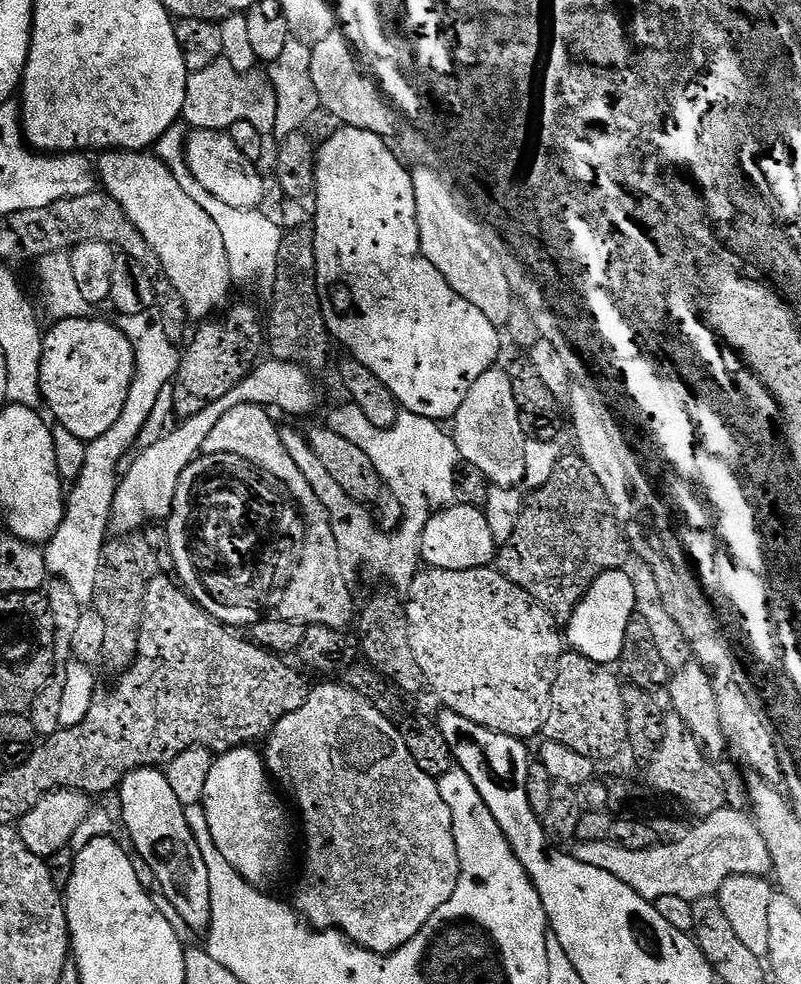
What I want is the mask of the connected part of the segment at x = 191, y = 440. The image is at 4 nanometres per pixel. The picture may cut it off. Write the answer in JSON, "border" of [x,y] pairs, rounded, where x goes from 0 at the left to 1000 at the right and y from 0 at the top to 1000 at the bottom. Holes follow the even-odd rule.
{"border":[[[335,364],[321,369],[302,388],[281,403],[268,405],[248,421],[226,428],[222,435],[216,434],[191,453],[176,456],[146,491],[142,510],[139,516],[136,538],[141,544],[164,544],[179,538],[184,533],[208,527],[215,520],[216,508],[221,504],[222,490],[232,474],[251,462],[258,442],[272,428],[300,412],[322,412],[338,416],[347,415],[367,423],[387,420],[397,409],[397,398],[386,377],[376,371],[358,366]],[[220,435],[220,436],[218,436]],[[164,472],[164,473],[162,473]]]}

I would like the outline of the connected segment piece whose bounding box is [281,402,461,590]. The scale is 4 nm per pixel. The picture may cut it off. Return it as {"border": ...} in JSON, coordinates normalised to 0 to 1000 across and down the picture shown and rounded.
{"border":[[[434,409],[431,412],[431,415],[421,417],[419,423],[407,427],[408,434],[427,441],[432,449],[442,449],[442,453],[447,453],[447,457],[452,457],[457,465],[467,470],[467,478],[472,478],[479,493],[489,499],[504,523],[497,539],[476,539],[466,521],[456,513],[437,506],[432,498],[427,498],[427,494],[412,486],[409,479],[401,476],[395,467],[377,439],[353,436],[353,452],[360,455],[362,465],[372,470],[372,478],[382,482],[382,490],[392,494],[402,514],[409,520],[412,535],[417,539],[417,551],[422,551],[422,567],[431,582],[441,583],[448,577],[461,577],[474,585],[484,585],[487,592],[496,593],[489,596],[504,600],[514,592],[522,580],[521,574],[514,572],[521,572],[524,564],[524,544],[527,539],[532,539],[532,530],[537,530],[542,521],[551,520],[568,509],[569,477],[576,471],[574,459],[569,456],[568,446],[561,440],[558,443],[543,427],[501,418],[489,434],[473,435],[443,411]]]}

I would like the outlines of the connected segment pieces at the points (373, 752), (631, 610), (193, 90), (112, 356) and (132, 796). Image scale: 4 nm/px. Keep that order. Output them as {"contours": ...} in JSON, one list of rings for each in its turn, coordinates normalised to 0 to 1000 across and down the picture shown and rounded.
{"contours":[[[[400,693],[396,699],[391,698],[386,702],[382,713],[377,713],[377,717],[372,722],[367,722],[367,726],[357,726],[357,730],[352,730],[341,739],[340,743],[332,749],[332,755],[327,760],[327,767],[330,770],[330,777],[335,780],[335,788],[340,790],[341,794],[352,802],[353,808],[370,816],[370,821],[375,824],[375,833],[380,836],[380,887],[375,890],[375,899],[370,902],[370,915],[367,914],[367,922],[376,932],[388,942],[396,945],[423,945],[434,952],[442,959],[448,959],[451,963],[461,963],[463,967],[472,967],[483,970],[487,967],[496,967],[507,957],[512,957],[522,949],[522,945],[527,945],[527,941],[538,939],[537,929],[542,929],[542,925],[547,925],[547,921],[552,921],[562,913],[562,909],[567,909],[567,900],[572,900],[572,892],[574,891],[574,873],[572,872],[572,860],[567,856],[567,839],[564,838],[564,828],[562,827],[562,819],[557,819],[557,815],[552,815],[552,807],[544,798],[546,792],[532,787],[531,784],[524,783],[522,774],[513,769],[508,754],[499,745],[498,739],[492,735],[484,733],[486,729],[463,715],[457,709],[452,709],[452,705],[447,705],[439,699],[434,698],[428,693]]],[[[779,579],[752,583],[739,592],[727,612],[722,612],[714,627],[707,632],[708,658],[737,669],[737,673],[768,676],[777,665],[782,636],[787,636],[787,628],[793,625],[794,609],[788,584]]],[[[278,59],[268,61],[257,71],[247,71],[235,78],[232,104],[227,122],[236,131],[267,132],[278,134],[292,128],[292,124],[312,124],[321,135],[343,135],[345,93],[333,76],[306,75],[292,71]]],[[[92,323],[91,325],[72,325],[64,331],[65,334],[54,338],[55,351],[52,352],[52,368],[50,369],[50,400],[54,410],[60,411],[60,415],[65,418],[64,426],[71,432],[82,437],[87,437],[87,441],[92,441],[92,445],[106,449],[117,445],[127,445],[127,441],[132,441],[132,437],[137,437],[137,433],[142,433],[142,429],[147,429],[147,421],[152,421],[152,413],[157,413],[157,400],[162,400],[162,388],[170,379],[170,361],[162,352],[162,348],[157,343],[157,339],[144,328],[140,329],[135,325],[120,325],[121,323]]],[[[169,780],[150,796],[150,829],[155,832],[155,841],[170,861],[169,869],[185,877],[192,893],[200,897],[210,919],[225,930],[223,938],[235,943],[258,944],[265,930],[262,929],[262,888],[257,888],[257,876],[252,876],[252,864],[247,864],[247,856],[232,835],[231,818],[222,815],[213,801],[208,788],[200,780]]]]}

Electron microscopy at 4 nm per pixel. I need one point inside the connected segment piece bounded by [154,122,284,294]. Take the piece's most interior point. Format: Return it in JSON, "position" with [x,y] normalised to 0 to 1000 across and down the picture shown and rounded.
{"position":[315,243]}

